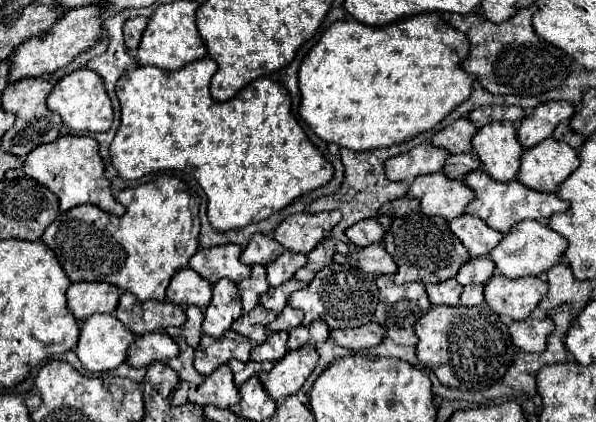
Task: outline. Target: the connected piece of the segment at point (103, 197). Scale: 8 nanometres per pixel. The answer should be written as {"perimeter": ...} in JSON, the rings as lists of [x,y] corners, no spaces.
{"perimeter":[[[63,135],[63,137],[55,139],[53,143],[35,147],[25,157],[21,171],[23,171],[23,175],[39,181],[49,191],[53,191],[59,197],[61,211],[73,209],[73,207],[83,205],[83,203],[91,203],[91,205],[97,205],[99,209],[103,209],[105,213],[121,217],[125,213],[125,207],[121,203],[117,203],[111,195],[109,181],[103,177],[105,167],[103,167],[103,161],[101,161],[97,149],[99,147],[97,147],[97,141],[93,137]]]}

